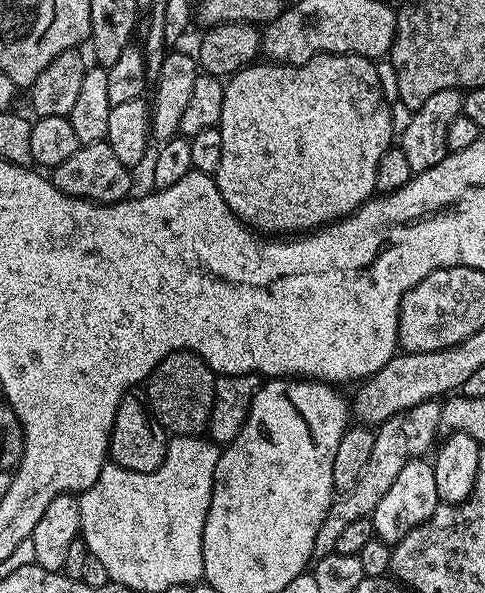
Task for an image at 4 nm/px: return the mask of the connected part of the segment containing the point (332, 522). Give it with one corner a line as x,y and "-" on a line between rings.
424,400
419,406
411,406
411,410
403,410
395,414
387,422
383,422
375,432
375,447
371,449
371,459
363,474
359,474
359,482
355,490
344,493
342,502
335,502
327,510
327,518
323,518
323,526
319,526
319,534
315,534
314,557
330,556
337,551
339,537
343,535
346,526
364,516
372,517
375,506
387,494
387,489
395,483
395,477
402,473
403,466
426,455
429,447
432,449
438,443
441,427
441,404
437,400

